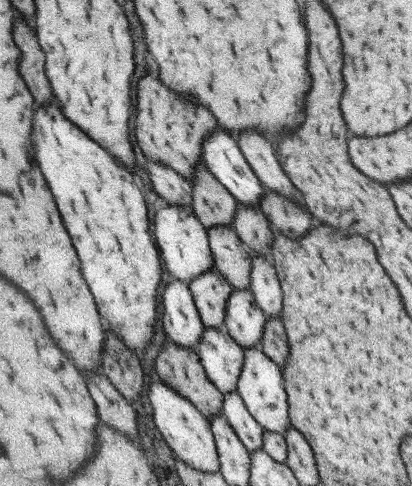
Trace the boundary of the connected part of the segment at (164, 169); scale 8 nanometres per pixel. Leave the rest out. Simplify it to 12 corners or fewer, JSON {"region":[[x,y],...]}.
{"region":[[147,158],[161,203],[192,207],[192,183]]}

